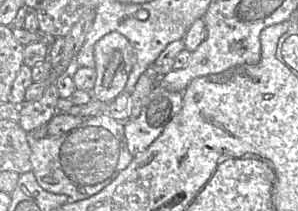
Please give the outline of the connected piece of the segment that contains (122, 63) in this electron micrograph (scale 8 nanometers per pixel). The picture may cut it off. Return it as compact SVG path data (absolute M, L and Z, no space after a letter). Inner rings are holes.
M111 32L94 45L96 81L92 98L111 102L124 91L135 62L135 51L129 40Z

